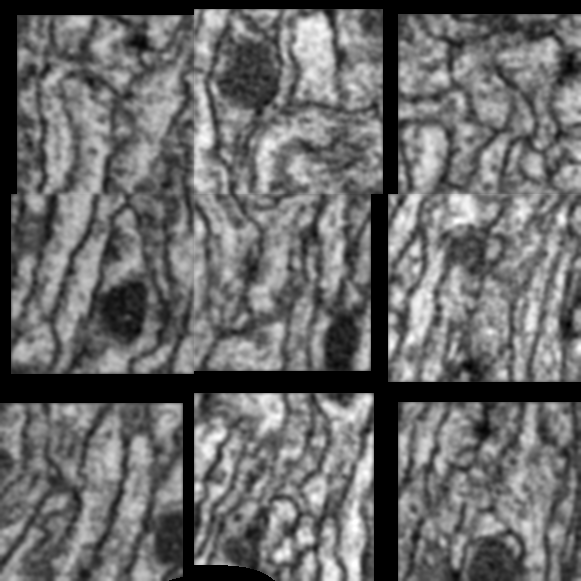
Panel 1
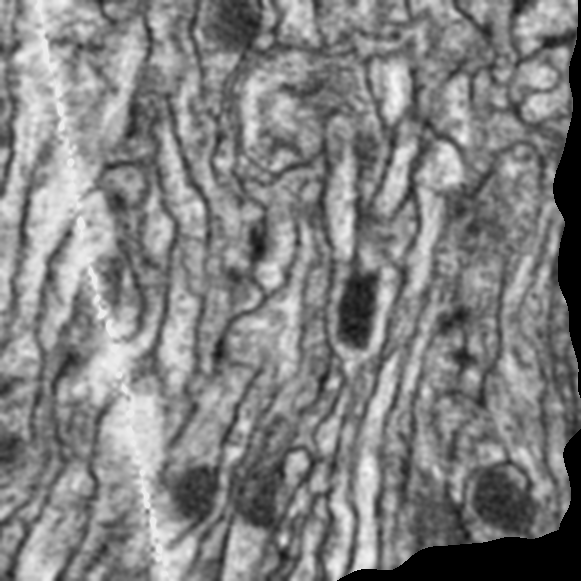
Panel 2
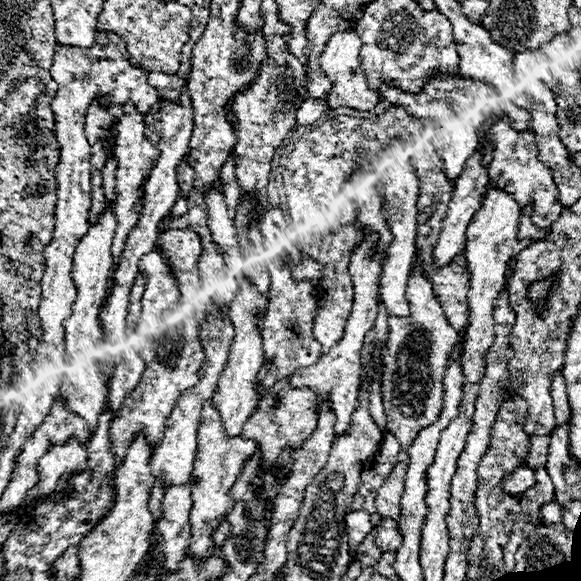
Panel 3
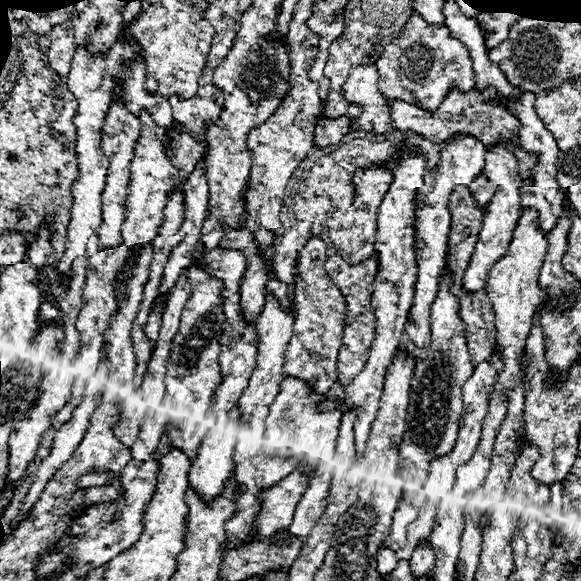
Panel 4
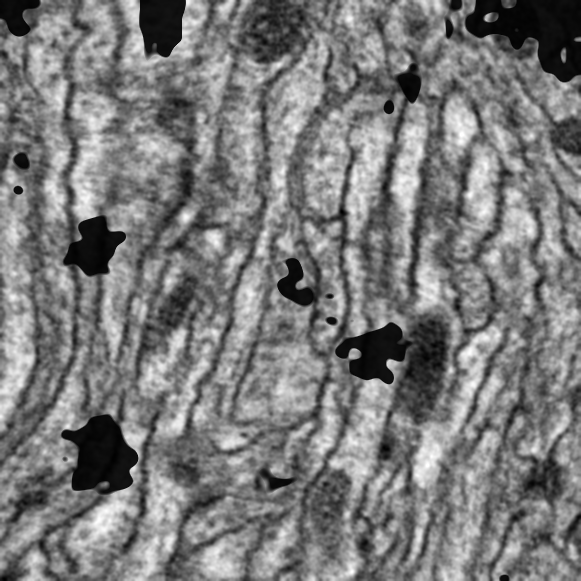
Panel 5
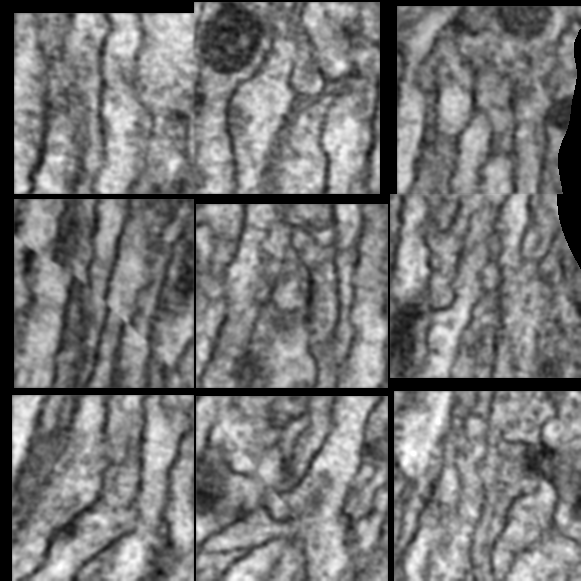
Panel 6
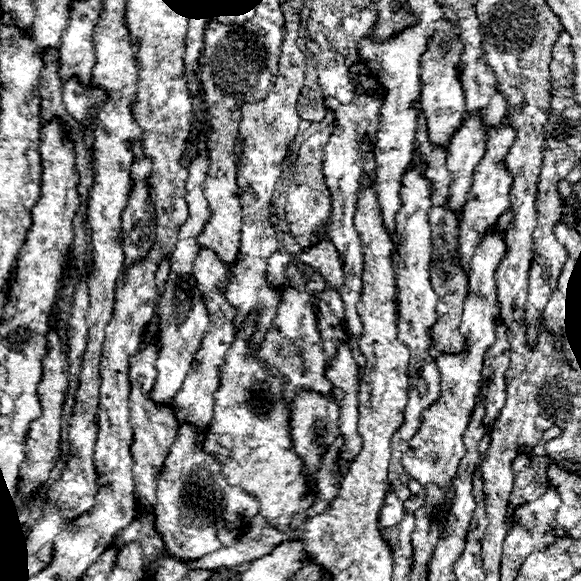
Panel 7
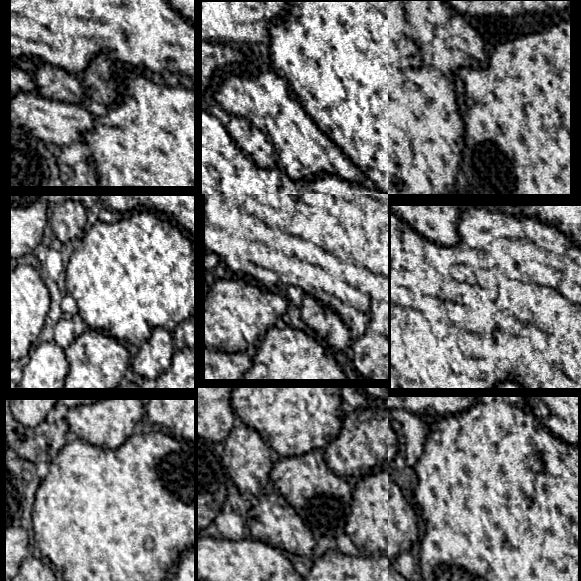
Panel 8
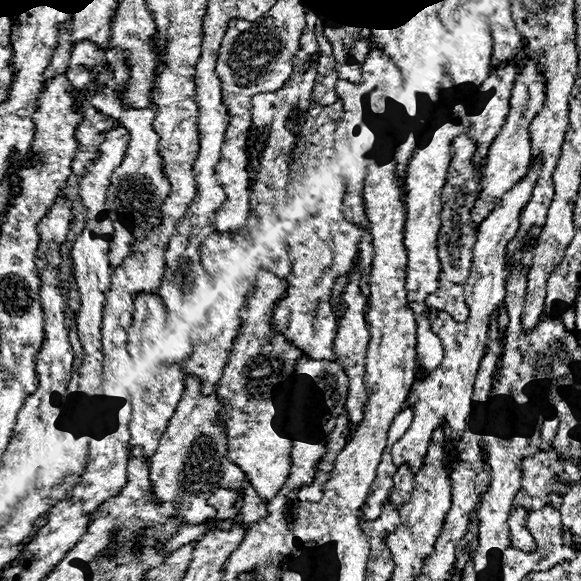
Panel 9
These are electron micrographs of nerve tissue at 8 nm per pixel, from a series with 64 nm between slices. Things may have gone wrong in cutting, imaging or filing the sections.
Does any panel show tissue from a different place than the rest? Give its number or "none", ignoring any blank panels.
8

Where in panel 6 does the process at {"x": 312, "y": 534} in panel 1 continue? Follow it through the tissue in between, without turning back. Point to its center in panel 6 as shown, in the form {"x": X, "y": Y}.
{"x": 383, "y": 499}

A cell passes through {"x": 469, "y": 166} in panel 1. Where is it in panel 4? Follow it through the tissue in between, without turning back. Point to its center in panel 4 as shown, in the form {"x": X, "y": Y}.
{"x": 461, "y": 114}

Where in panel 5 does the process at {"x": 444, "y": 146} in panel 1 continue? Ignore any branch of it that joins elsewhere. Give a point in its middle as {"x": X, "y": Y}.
{"x": 460, "y": 119}

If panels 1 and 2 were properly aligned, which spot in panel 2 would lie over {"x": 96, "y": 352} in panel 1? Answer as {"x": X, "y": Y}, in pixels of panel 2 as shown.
{"x": 82, "y": 358}

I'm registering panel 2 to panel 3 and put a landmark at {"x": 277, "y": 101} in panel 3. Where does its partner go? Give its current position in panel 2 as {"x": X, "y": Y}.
{"x": 231, "y": 27}

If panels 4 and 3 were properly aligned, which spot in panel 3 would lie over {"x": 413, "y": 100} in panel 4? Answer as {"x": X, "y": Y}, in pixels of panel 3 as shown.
{"x": 396, "y": 69}

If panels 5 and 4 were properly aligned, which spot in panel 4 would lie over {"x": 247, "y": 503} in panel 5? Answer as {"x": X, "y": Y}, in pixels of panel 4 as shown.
{"x": 282, "y": 538}

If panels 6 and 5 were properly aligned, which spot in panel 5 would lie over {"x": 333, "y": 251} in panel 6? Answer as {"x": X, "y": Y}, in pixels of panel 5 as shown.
{"x": 340, "y": 244}

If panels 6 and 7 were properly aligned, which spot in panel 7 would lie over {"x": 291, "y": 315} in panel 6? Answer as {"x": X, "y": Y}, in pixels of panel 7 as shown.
{"x": 300, "y": 342}

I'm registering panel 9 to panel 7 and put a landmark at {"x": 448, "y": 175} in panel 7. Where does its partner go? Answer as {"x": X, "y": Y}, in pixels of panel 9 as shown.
{"x": 466, "y": 145}

